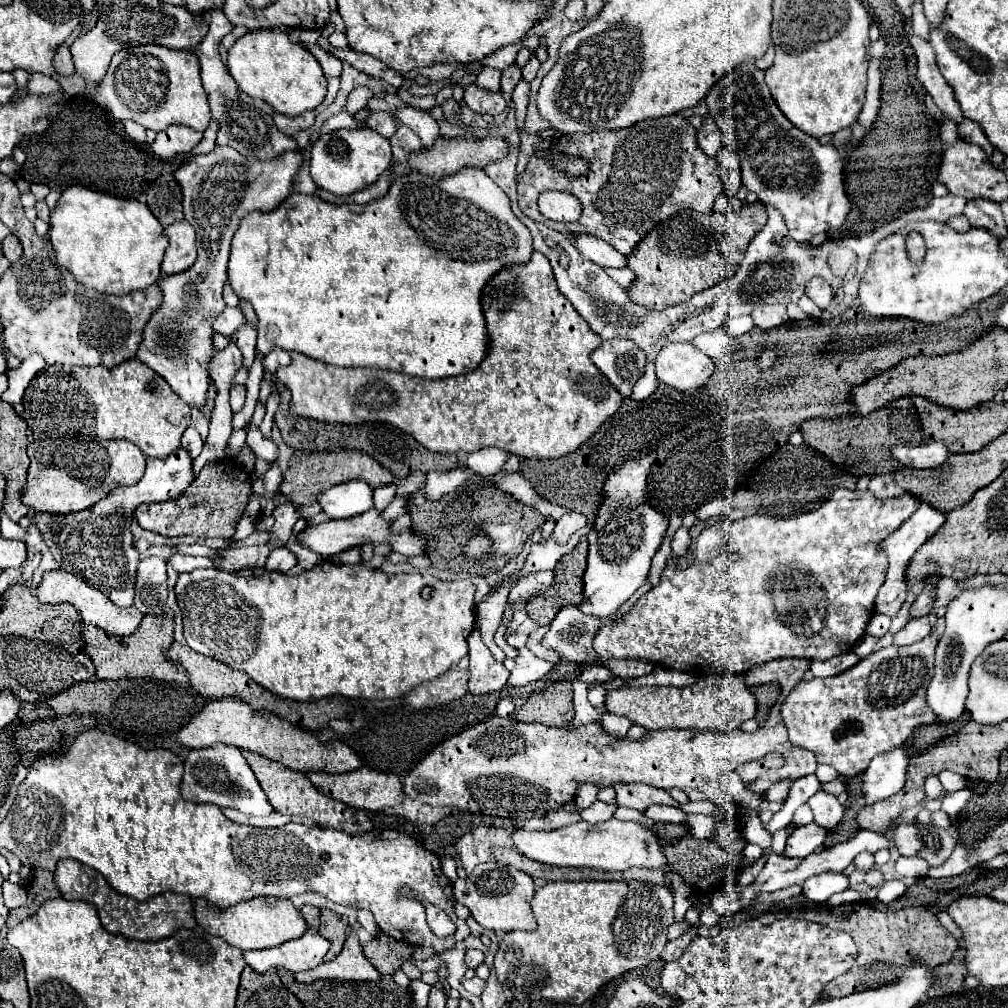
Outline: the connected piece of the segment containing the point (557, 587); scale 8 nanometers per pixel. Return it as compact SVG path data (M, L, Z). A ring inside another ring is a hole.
M581 537L577 547L559 559L553 585L529 599L527 615L537 625L549 625L563 605L579 605L583 599L583 573L587 567L587 537Z

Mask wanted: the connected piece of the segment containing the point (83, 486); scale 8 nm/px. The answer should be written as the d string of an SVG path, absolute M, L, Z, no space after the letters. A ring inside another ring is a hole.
M29 437L27 455L31 459L31 467L27 471L27 483L21 489L21 503L27 505L35 513L77 513L99 503L111 487L117 485L135 485L141 481L145 473L145 455L131 441L107 441L99 437Z

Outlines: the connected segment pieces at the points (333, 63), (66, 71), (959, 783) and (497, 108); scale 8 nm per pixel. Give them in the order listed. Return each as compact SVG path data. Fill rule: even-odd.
M307 45L307 49L309 49L309 51L315 55L315 59L321 63L323 73L325 73L327 77L341 77L343 65L341 65L341 61L339 61L337 57L329 55L329 53L323 51L319 45Z
M61 45L61 49L57 49L55 53L55 73L59 77L73 75L73 61L71 61L71 53L67 45Z
M941 771L939 773L939 781L943 783L943 787L947 791L957 791L957 789L967 787L967 779L961 777L959 773L953 773L953 771Z
M475 83L465 87L465 103L469 109L475 111L479 115L501 115L507 109L505 99L501 97L501 93L489 93L485 89L479 89Z

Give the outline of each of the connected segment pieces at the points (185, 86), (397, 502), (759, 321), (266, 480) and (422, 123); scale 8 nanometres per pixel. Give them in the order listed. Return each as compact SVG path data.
M161 45L127 47L113 55L107 75L93 97L119 121L131 119L153 131L161 131L171 123L205 131L211 121L207 95L199 77L199 59L191 49L169 49Z
M397 495L397 497L391 501L391 505L381 513L381 517L383 517L385 521L389 521L389 523L391 523L391 521L399 519L403 513L407 513L407 509L405 509L405 507L407 507L407 501L405 501L403 497L399 497L399 495Z
M761 305L761 309L755 309L751 313L751 317L755 321L755 327L759 327L759 329L779 327L781 323L785 323L789 319L785 305Z
M277 463L271 465L271 469L265 473L263 477L263 485L265 485L265 497L267 499L273 499L273 495L277 493L277 487L281 483L281 469Z
M401 107L397 111L397 117L401 123L405 123L407 127L411 127L419 139L423 141L425 147L431 147L437 141L439 135L439 125L433 117L429 117L429 113L413 109L413 107Z

